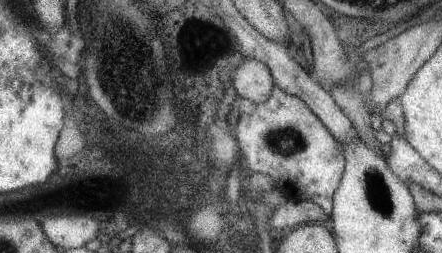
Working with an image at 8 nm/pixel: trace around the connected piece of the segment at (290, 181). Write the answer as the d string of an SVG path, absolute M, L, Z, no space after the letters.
M274 84L271 96L257 104L250 114L242 114L236 122L236 139L252 171L273 177L288 200L313 201L331 215L334 195L345 173L346 158L341 144L305 100L287 94Z

